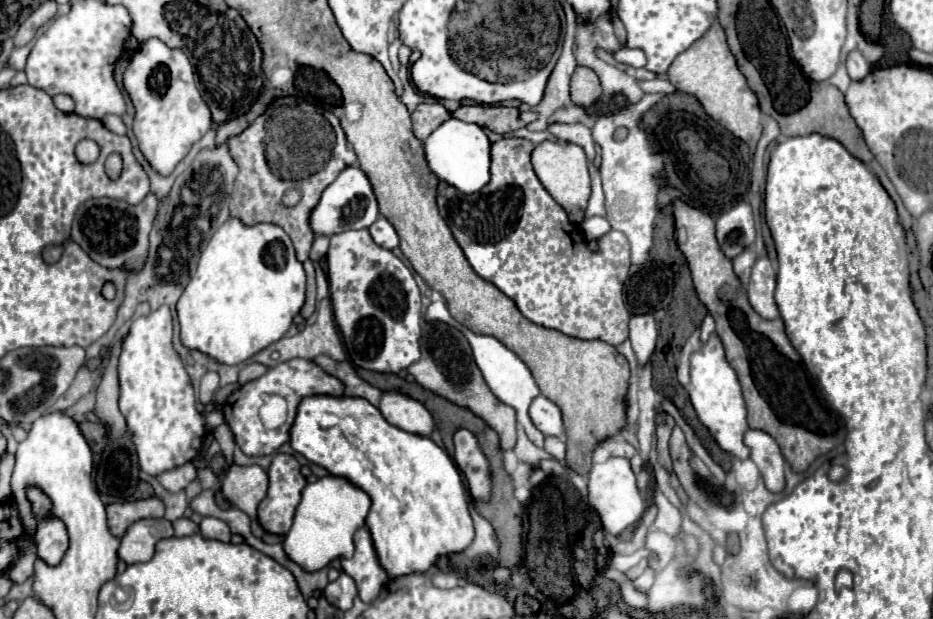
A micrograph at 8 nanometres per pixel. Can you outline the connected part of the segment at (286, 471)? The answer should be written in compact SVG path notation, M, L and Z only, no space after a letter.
M278 464L268 470L270 488L266 498L260 502L258 520L264 530L274 534L286 534L292 526L300 492L306 486L306 478L300 474L300 464Z

